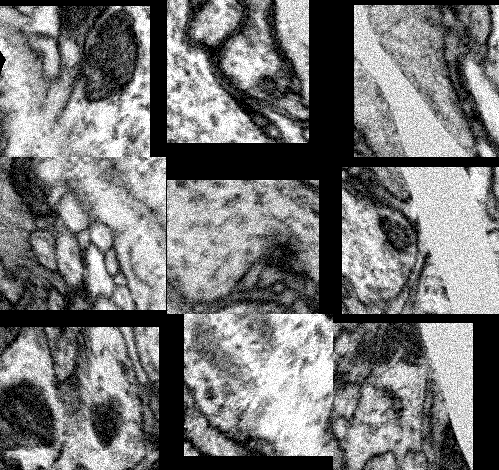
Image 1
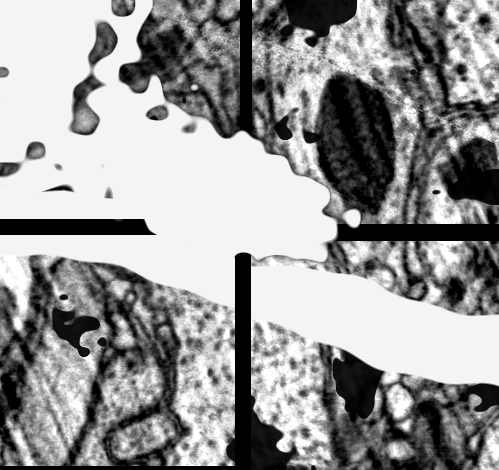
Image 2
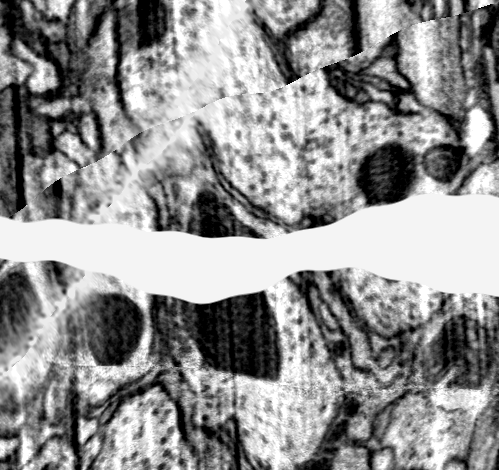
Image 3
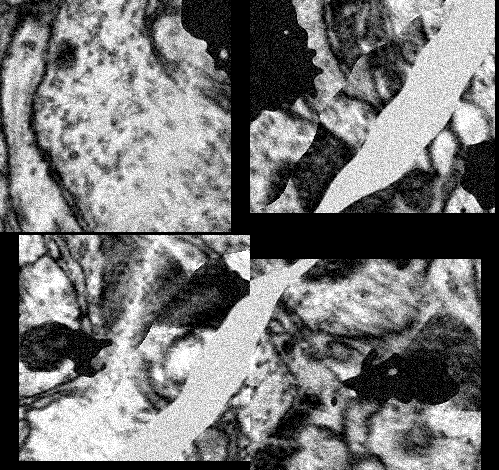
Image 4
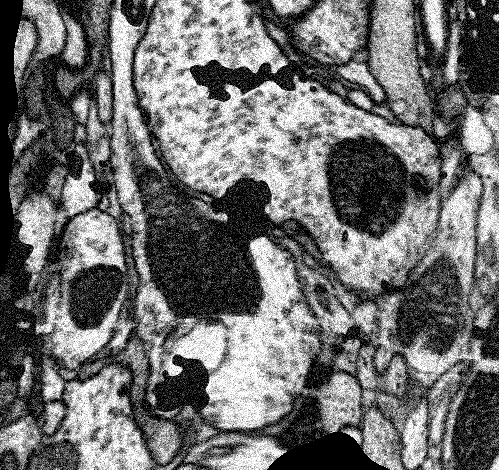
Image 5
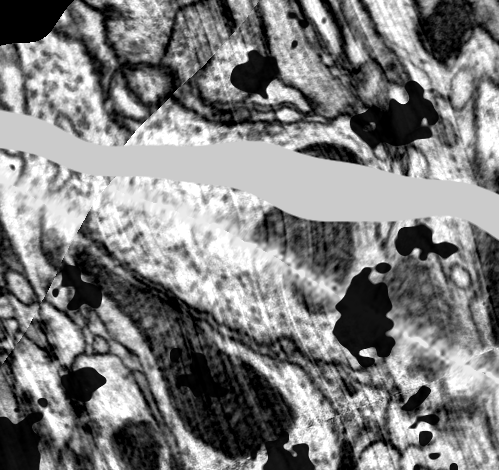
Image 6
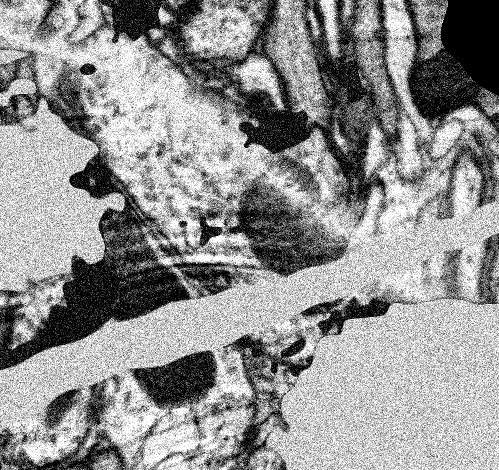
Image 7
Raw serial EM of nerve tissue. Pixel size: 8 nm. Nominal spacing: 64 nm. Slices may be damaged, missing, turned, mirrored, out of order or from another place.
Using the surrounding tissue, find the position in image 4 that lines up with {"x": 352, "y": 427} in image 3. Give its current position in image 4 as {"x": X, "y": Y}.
{"x": 320, "y": 419}

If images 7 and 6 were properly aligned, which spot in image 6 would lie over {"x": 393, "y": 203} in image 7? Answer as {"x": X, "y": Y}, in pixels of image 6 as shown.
{"x": 431, "y": 159}

